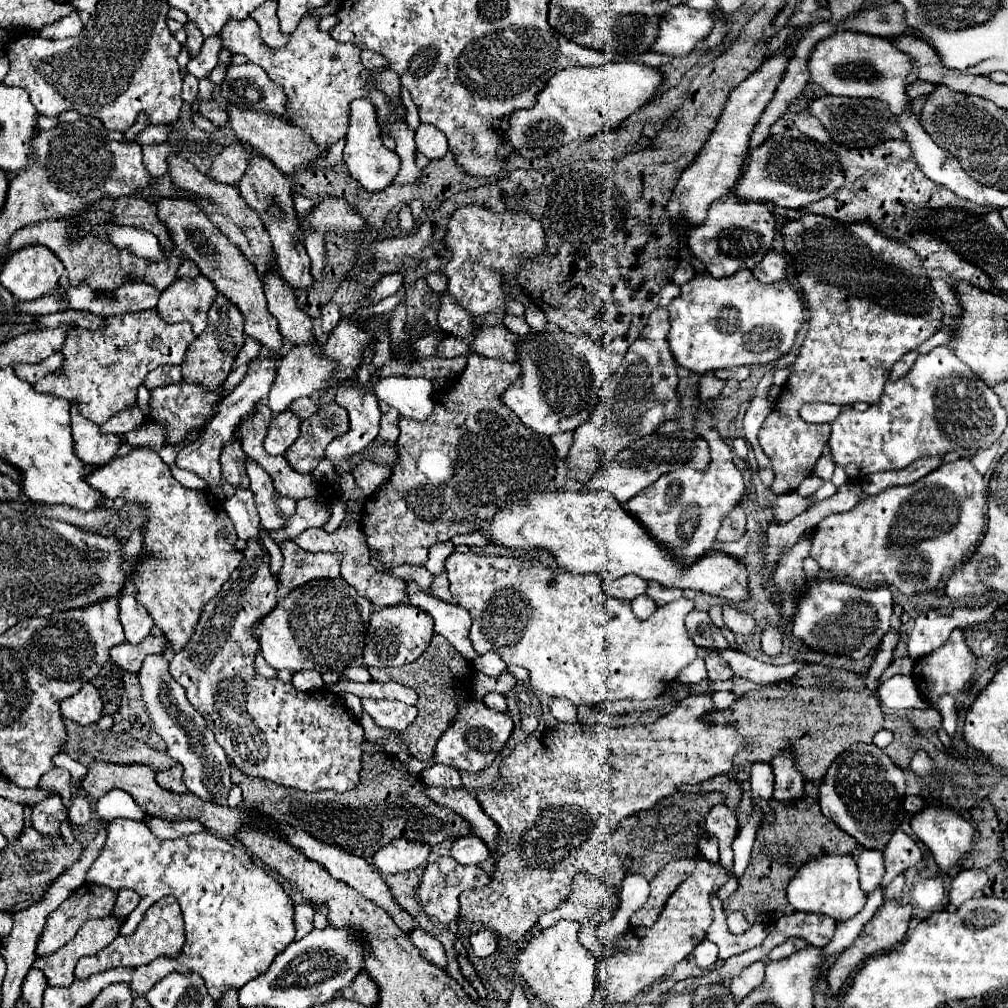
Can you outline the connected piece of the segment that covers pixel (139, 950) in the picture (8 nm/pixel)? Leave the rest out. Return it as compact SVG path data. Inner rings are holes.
M163 897L159 903L151 905L139 923L137 931L133 935L119 935L111 945L101 949L95 955L83 957L79 965L75 967L75 977L77 979L87 979L89 975L113 969L113 967L139 967L139 965L149 965L157 957L177 957L185 945L185 931L183 931L183 919L181 919L181 909L175 897Z

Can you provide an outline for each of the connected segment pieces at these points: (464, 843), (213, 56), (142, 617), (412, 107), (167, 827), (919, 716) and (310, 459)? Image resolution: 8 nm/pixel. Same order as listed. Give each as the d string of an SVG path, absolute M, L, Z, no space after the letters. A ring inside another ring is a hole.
M463 837L459 841L453 841L451 857L463 865L479 865L479 863L487 861L491 857L491 853L489 853L489 847L483 843L483 839Z
M207 37L199 55L191 57L191 61L187 63L187 73L195 75L197 79L207 77L207 73L219 63L219 51L221 51L223 41L219 41L219 37Z
M123 593L119 599L119 621L125 629L125 641L135 645L141 643L153 627L153 621L147 613L147 609L143 609L137 601L133 593Z
M400 86L400 89L401 97L407 111L406 121L410 129L415 131L420 124L417 106L415 103L413 103L411 94L407 91L407 89L405 89L403 86Z
M147 817L145 823L161 839L177 839L177 837L183 837L183 835L189 835L189 833L201 833L201 831L205 831L205 827L199 821L193 821L193 819L163 821L159 817Z
M934 707L909 711L909 721L917 729L939 729L941 727L941 715Z
M325 405L325 407L319 407L317 413L313 413L309 419L305 419L301 423L301 435L299 439L293 443L293 447L285 453L289 465L293 469L299 469L299 473L311 473L325 457L325 447L335 439L335 437L341 437L343 433L347 433L349 429L349 417L347 417L347 411L341 407L341 405Z

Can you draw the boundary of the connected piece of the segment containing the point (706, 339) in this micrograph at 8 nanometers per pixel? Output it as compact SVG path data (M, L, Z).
M739 269L723 279L701 273L681 285L681 295L667 307L671 321L669 349L677 365L699 375L739 365L769 367L795 345L805 321L803 309L805 305L793 285L789 285L789 279L761 285L749 269Z

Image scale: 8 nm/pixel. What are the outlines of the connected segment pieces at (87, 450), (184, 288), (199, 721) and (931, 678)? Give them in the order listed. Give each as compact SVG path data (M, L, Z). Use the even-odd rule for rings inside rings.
M75 405L71 407L75 451L83 461L111 461L119 449L117 435L101 433L101 427L87 421Z
M181 277L159 295L157 311L167 323L189 321L193 325L193 331L201 335L207 327L207 311L213 305L215 297L217 289L207 277Z
M153 655L147 657L147 661L143 661L143 669L139 671L139 683L155 731L165 739L171 757L177 759L185 769L183 781L189 793L193 793L195 797L207 803L227 805L227 795L231 791L231 777L229 777L231 767L227 763L227 755L217 745L213 733L205 727L203 717L187 701L179 683L175 683L173 677L167 673L167 659Z
M957 629L949 635L949 641L947 641L947 645L943 645L943 649L935 649L935 653L929 653L927 657L921 657L915 661L913 681L923 697L927 697L929 701L935 701L943 693L949 693L953 697L955 697L955 693L967 693L969 677L973 673L975 673L975 655L969 651L969 647L963 639L963 631Z

